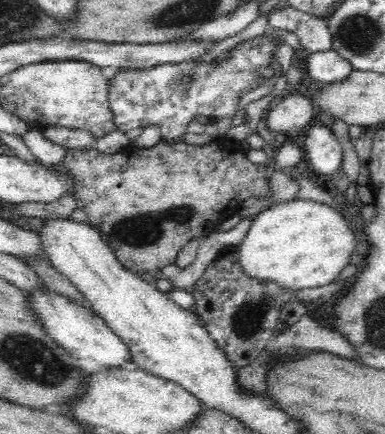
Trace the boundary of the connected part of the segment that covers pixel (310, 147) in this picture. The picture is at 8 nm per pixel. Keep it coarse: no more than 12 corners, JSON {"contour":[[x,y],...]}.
{"contour":[[330,125],[305,129],[303,152],[323,177],[341,165],[342,150]]}

